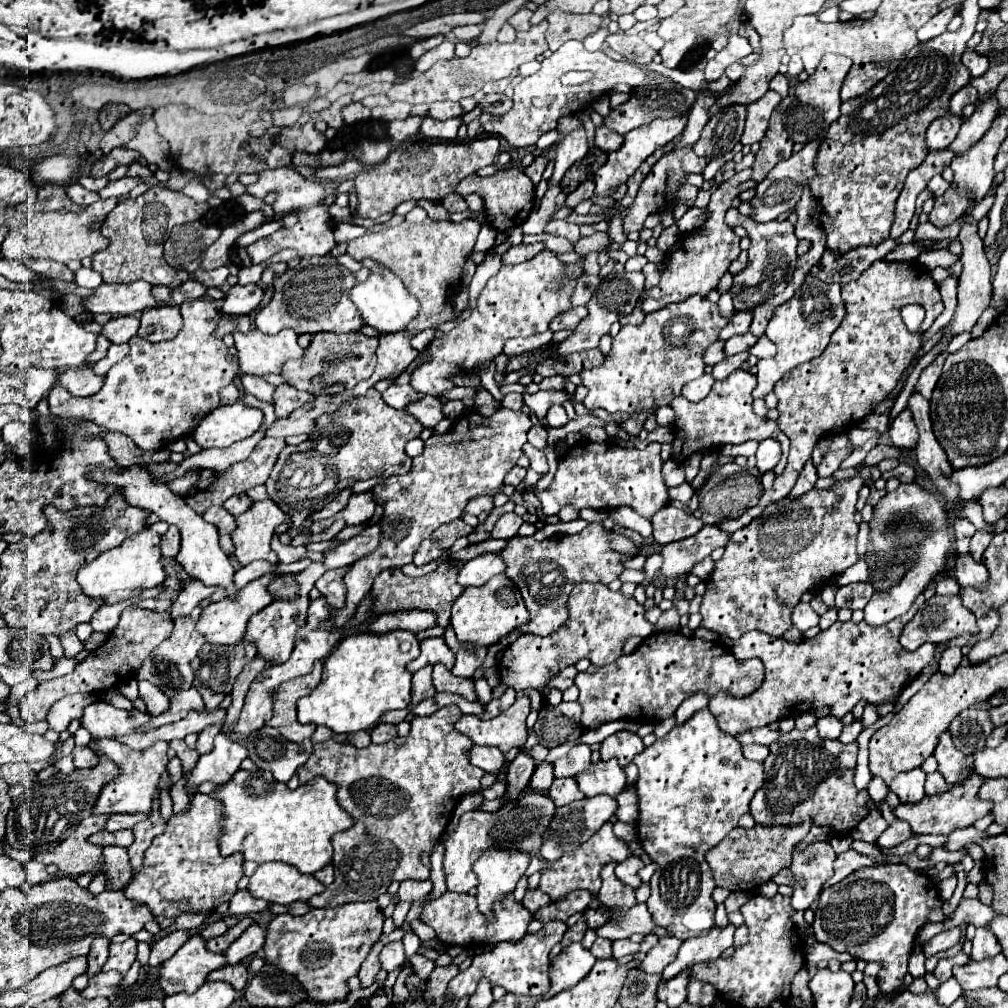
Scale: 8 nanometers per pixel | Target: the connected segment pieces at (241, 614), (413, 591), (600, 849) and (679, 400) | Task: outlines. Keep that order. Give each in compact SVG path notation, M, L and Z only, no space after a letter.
M268 573L268 575L264 575L264 577L260 577L260 579L252 581L252 583L248 583L244 589L240 589L234 599L222 599L218 603L210 603L204 609L204 613L198 619L198 623L196 623L198 631L202 631L202 635L206 635L206 641L218 643L218 645L234 645L234 643L238 643L244 637L244 633L246 633L248 619L254 613L262 611L266 605L272 603L272 595L268 591L268 585L270 585L272 579L274 579L274 575Z
M450 561L442 563L436 571L428 573L424 577L418 577L418 579L406 577L400 569L386 569L374 579L374 585L372 585L372 595L376 597L376 601L373 602L372 616L378 616L378 613L400 611L400 609L424 609L424 611L436 613L438 625L446 627L446 625L450 625L452 605L454 605L456 597L462 595L462 591L464 591L464 587L458 585L456 575L458 575L458 569Z
M604 823L596 833L594 837L590 837L582 847L578 847L578 851L572 851L570 855L564 855L560 861L554 861L552 863L552 869L550 871L544 871L542 873L542 879L540 879L540 889L544 893L550 895L552 901L558 901L562 897L566 897L570 891L574 889L588 889L590 893L598 893L598 887L600 887L600 869L610 863L610 861L622 861L630 855L628 847L624 841L616 839L614 833L612 833L612 823Z
M736 369L732 375L728 375L722 381L716 381L708 397L704 397L698 403L692 403L684 397L674 397L670 407L676 413L674 421L674 441L672 451L678 454L679 445L682 447L680 455L672 457L674 461L686 461L692 453L710 453L714 449L720 449L726 443L744 443L744 441L764 441L772 437L772 433L778 429L776 421L768 421L764 417L754 415L752 411L752 391L756 387L756 377L750 375L744 369Z

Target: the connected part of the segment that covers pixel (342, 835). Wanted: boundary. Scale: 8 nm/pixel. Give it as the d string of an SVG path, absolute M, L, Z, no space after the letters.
M456 705L442 707L430 717L414 717L410 733L406 737L396 737L382 745L368 745L366 749L358 749L350 743L334 743L332 739L324 743L316 743L308 761L298 769L300 783L308 783L312 777L320 775L338 785L338 805L354 819L354 827L340 831L332 837L334 845L334 873L336 879L326 887L322 895L310 899L310 907L338 907L352 901L372 901L380 893L386 893L392 881L406 879L428 879L430 871L420 863L420 853L432 851L432 847L444 835L454 807L460 797L472 789L480 787L480 779L484 775L482 769L472 767L466 759L466 751L470 749L470 739L458 735L454 731L454 723L462 717L462 711Z

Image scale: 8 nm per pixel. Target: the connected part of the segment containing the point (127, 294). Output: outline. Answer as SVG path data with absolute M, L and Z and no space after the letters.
M134 281L134 283L102 283L92 291L90 297L82 299L84 307L90 313L110 313L110 315L134 315L142 313L146 307L154 307L156 301L150 293L150 283Z

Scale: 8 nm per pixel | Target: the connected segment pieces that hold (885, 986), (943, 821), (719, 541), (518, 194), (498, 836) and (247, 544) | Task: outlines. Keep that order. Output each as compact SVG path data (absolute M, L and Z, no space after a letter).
M906 865L864 867L848 875L840 883L822 891L812 927L814 927L816 941L830 945L834 951L848 951L856 959L884 963L882 971L878 973L880 991L882 995L896 995L902 987L902 977L908 971L908 957L910 957L916 933L926 925L926 915L930 913L932 907L942 907L942 899L938 897L934 881L926 873L910 871Z
M972 773L964 783L958 783L958 785L952 785L946 793L942 795L932 795L932 797L924 797L922 801L918 803L900 803L896 809L894 809L894 815L898 819L904 819L910 823L912 831L914 833L920 833L920 835L926 835L926 833L934 833L934 835L946 835L946 833L952 833L954 829L962 829L962 827L969 827L974 825L974 821L978 821L992 809L992 803L990 801L980 801L978 799L978 789L982 787L986 779L982 779L980 775Z
M704 525L694 537L664 545L662 547L664 565L660 569L662 577L672 581L682 577L696 563L708 557L716 547L726 547L728 541L730 541L730 533L724 533L714 525Z
M508 167L502 169L490 177L478 177L478 175L470 175L466 179L462 179L462 183L458 183L456 193L466 195L466 193L476 193L484 199L484 215L488 225L492 225L496 231L510 231L514 227L520 227L526 217L532 211L534 205L534 183L530 183L530 179L526 177L526 173L518 167Z
M534 791L522 795L518 801L508 803L494 813L484 813L484 811L464 813L456 831L446 841L446 851L444 851L446 889L454 893L468 893L470 889L474 889L478 885L478 879L472 873L472 863L488 847L520 849L534 857L542 857L538 855L538 843L542 843L542 831L546 831L550 815L554 815L554 801L548 795Z
M254 501L250 511L236 517L236 531L232 533L236 559L242 565L248 565L256 559L266 559L278 563L278 557L270 549L270 539L280 523L286 523L286 513L272 501Z

